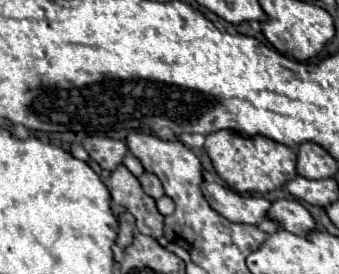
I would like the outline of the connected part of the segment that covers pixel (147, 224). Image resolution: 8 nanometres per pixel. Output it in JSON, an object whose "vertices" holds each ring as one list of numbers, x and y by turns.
{"vertices":[[117,165,103,183,111,193,111,199,135,217,139,233,155,239,163,235,163,215,159,215,155,201,145,195,139,181,123,165]]}

